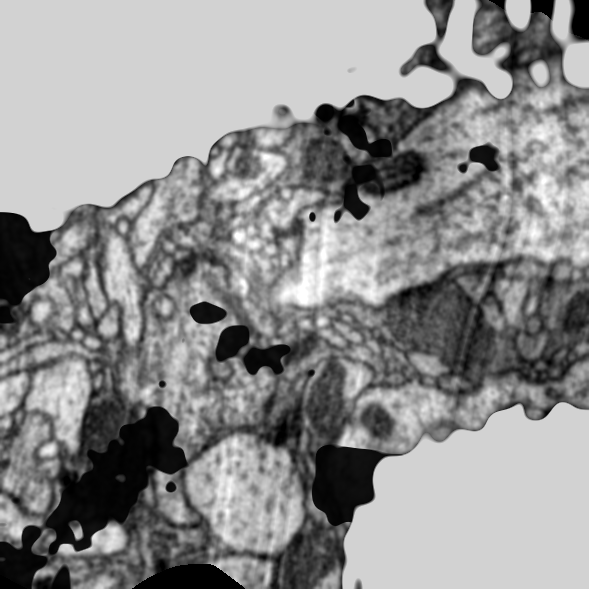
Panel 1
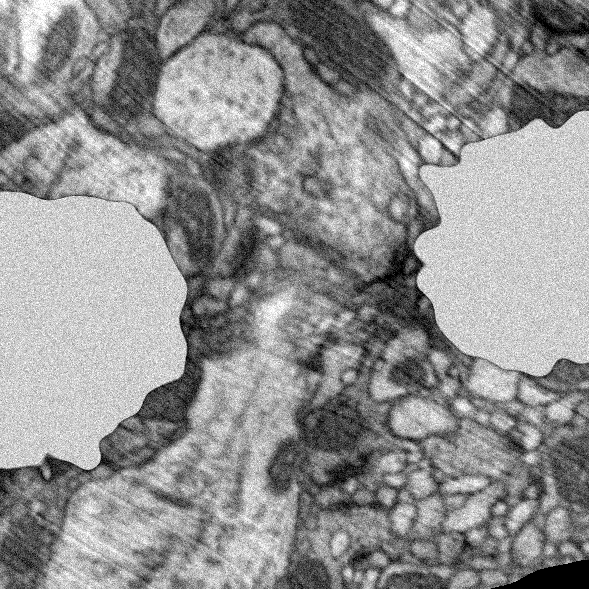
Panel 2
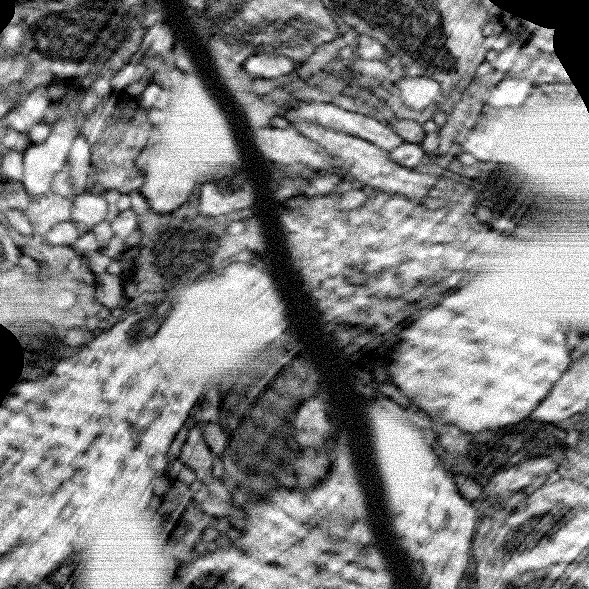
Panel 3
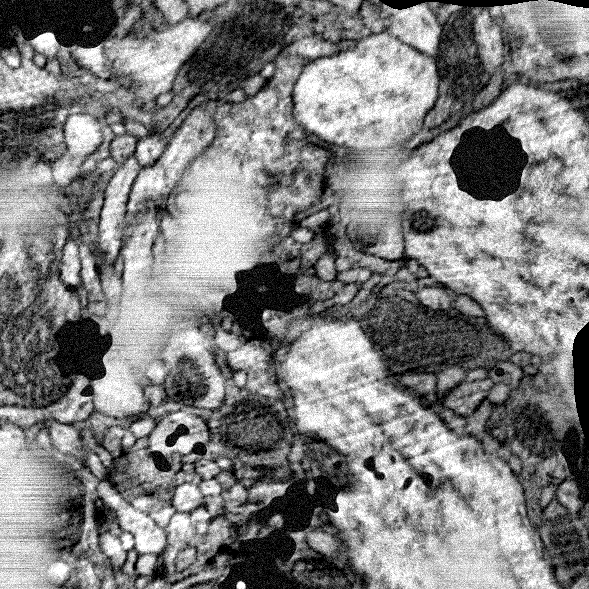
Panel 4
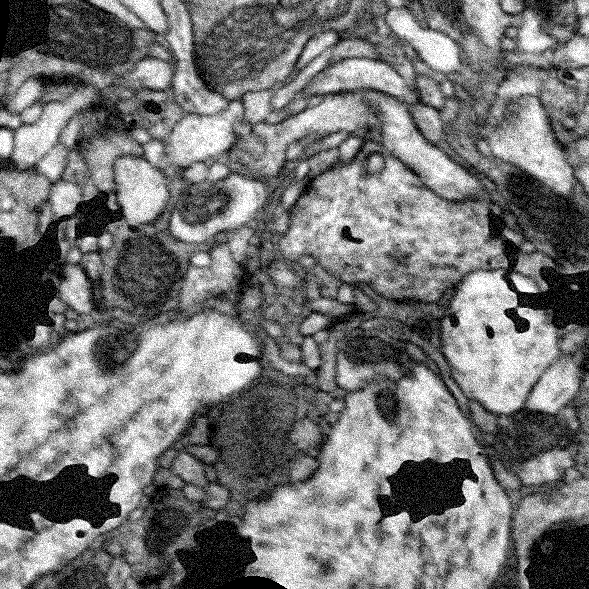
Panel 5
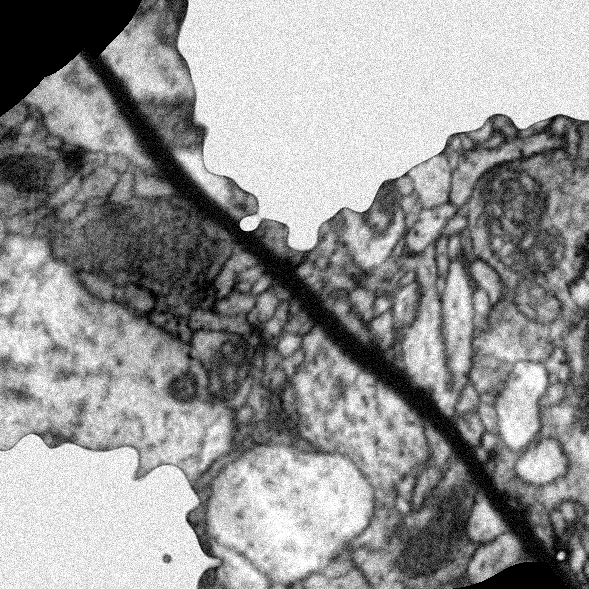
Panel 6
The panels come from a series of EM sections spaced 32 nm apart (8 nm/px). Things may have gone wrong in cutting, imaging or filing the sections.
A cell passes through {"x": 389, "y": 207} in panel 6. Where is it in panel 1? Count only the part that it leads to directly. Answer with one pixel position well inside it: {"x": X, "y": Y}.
{"x": 251, "y": 171}

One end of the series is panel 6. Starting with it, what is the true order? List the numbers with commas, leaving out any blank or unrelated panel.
6, 5, 4, 3, 2, 1

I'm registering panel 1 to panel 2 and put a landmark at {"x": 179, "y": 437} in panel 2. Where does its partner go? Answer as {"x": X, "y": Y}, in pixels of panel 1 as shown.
{"x": 466, "y": 265}

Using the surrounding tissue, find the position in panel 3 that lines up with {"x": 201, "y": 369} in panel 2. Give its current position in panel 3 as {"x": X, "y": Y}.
{"x": 277, "y": 342}

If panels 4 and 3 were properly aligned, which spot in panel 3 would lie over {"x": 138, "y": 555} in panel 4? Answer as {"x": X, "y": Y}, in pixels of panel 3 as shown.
{"x": 23, "y": 151}

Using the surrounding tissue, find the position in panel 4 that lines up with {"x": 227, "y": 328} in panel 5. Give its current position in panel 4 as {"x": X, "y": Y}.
{"x": 303, "y": 352}

